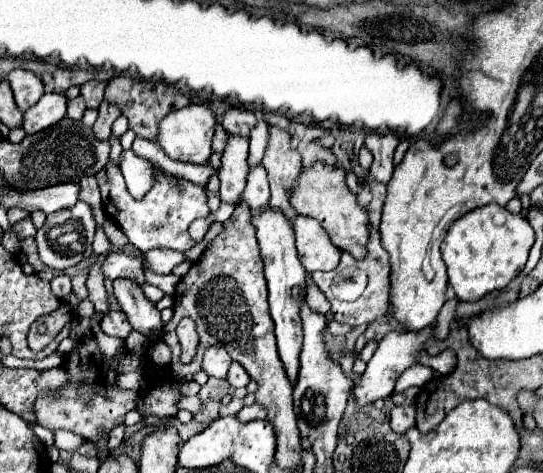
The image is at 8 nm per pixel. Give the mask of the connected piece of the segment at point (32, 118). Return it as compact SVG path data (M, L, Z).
M59 92L43 94L41 100L23 114L23 130L27 134L41 132L57 124L65 116L65 112L67 112L65 94L59 94Z

